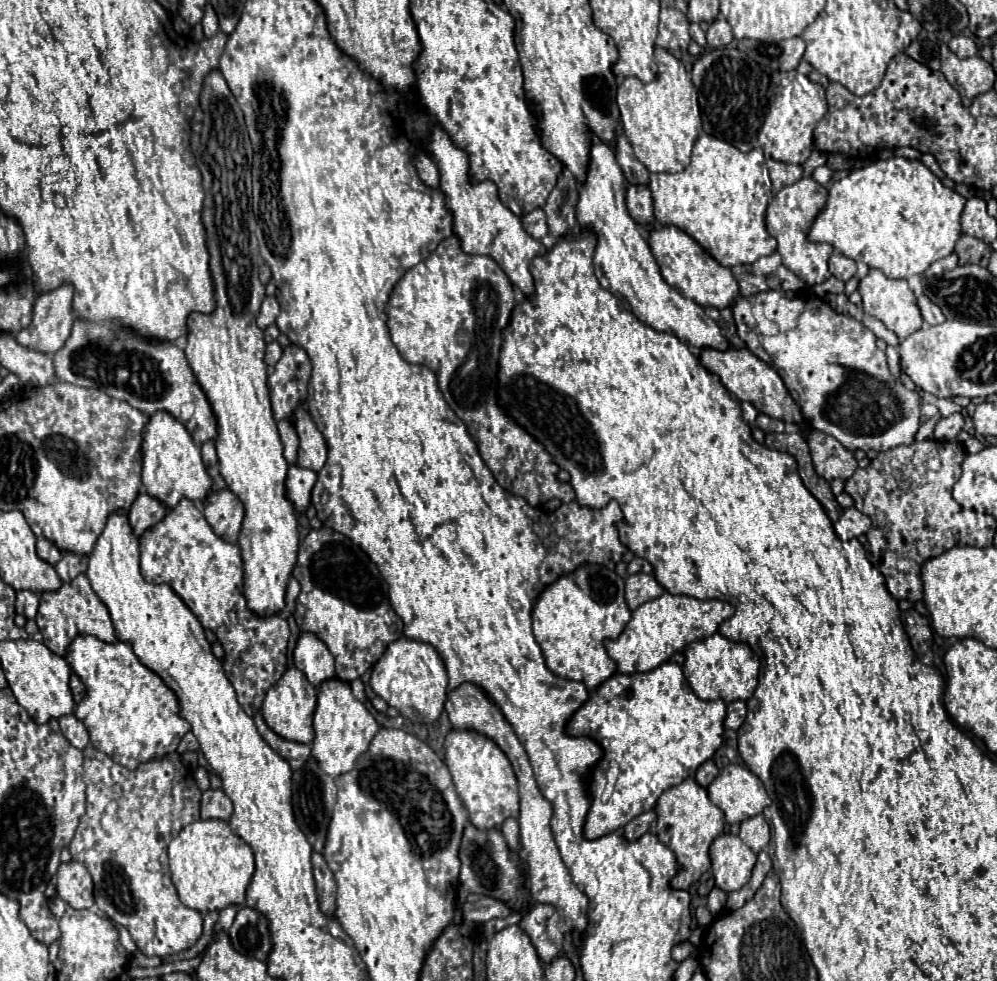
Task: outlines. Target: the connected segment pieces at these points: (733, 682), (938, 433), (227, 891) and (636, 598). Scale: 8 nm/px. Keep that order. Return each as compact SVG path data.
M715 633L703 641L691 643L685 649L685 667L683 673L695 691L695 695L703 701L749 701L753 697L753 691L759 683L759 669L761 659L755 653L755 649L749 643L743 641L731 641L721 633Z
M953 413L945 419L941 419L935 427L935 439L937 441L953 441L957 437L957 433L963 429L965 421L961 413Z
M199 819L183 827L169 843L169 871L181 903L199 913L211 913L245 903L245 891L255 873L255 859L251 847L225 821Z
M635 573L627 577L627 587L625 587L625 597L627 597L627 605L629 609L637 609L639 605L647 603L649 599L657 599L659 595L665 593L663 585L647 573Z

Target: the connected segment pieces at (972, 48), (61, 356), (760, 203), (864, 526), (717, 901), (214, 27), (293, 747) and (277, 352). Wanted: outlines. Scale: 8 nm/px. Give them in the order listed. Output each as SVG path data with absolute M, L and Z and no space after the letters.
M957 35L949 41L949 49L957 55L957 57L975 57L979 53L977 43L967 37L967 35Z
M77 319L65 347L53 355L53 365L55 375L61 381L101 389L109 397L125 401L149 417L157 411L167 411L185 425L197 445L217 439L213 409L199 387L183 349L175 343L151 343L125 327L111 329L107 325Z
M699 135L685 171L651 175L655 221L685 231L725 267L751 265L759 257L771 255L777 241L767 231L765 211L773 193L771 183L765 183L763 165L761 149L741 153L717 137Z
M849 507L843 511L843 515L839 517L839 521L833 527L835 527L835 533L839 535L839 539L847 541L847 539L865 535L871 527L871 519L863 513L859 513L855 507Z
M714 887L707 897L707 907L715 917L721 915L725 911L727 893L721 889Z
M207 5L207 9L205 9L205 15L203 15L201 25L203 25L203 33L205 33L205 37L213 37L213 35L219 31L217 15L215 15L215 11L213 11L211 5Z
M257 713L253 719L255 719L257 731L261 733L261 737L291 765L293 771L301 769L301 767L309 761L309 757L311 757L311 747L309 747L309 745L295 743L295 741L287 741L287 739L279 737L277 733L273 733L273 731L265 725L265 721L263 721L263 717L261 717L259 713Z
M271 341L269 345L267 345L267 353L265 353L265 363L269 365L269 367L273 367L277 361L279 361L279 357L281 357L281 345L277 343L277 341Z

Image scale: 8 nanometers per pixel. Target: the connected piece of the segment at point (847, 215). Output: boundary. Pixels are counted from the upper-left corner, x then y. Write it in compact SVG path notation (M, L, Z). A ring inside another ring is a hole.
M898 156L878 159L867 167L852 169L845 179L835 181L829 187L827 205L811 225L809 239L829 243L849 259L881 269L887 277L905 279L909 275L923 275L931 263L953 253L955 243L961 237L963 207L965 199L953 189L945 187L921 160Z

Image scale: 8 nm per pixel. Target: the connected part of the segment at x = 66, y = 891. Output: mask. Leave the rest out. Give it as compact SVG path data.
M77 861L63 863L55 875L57 895L67 901L73 909L91 909L93 901L93 879L85 865Z

